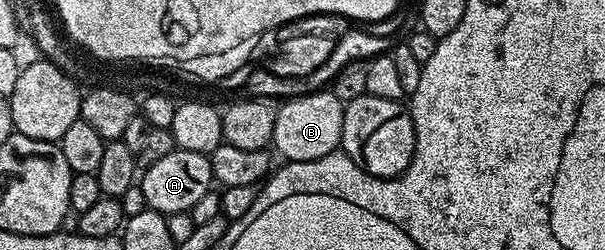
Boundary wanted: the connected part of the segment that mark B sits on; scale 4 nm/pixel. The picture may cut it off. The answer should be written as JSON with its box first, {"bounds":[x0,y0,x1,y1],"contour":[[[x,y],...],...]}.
{"bounds":[271,89,344,163],"contour":[[[321,89],[313,91],[310,95],[298,95],[288,97],[278,106],[278,117],[274,121],[274,133],[271,146],[281,155],[281,160],[289,163],[301,163],[302,161],[314,161],[330,154],[340,147],[342,137],[342,121],[344,120],[344,104],[338,97],[332,95],[331,90]]]}

